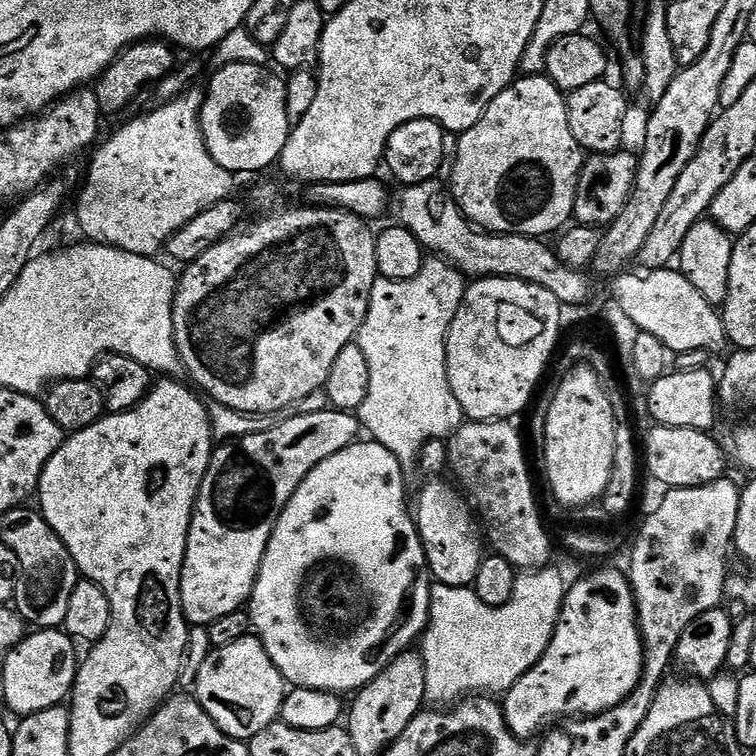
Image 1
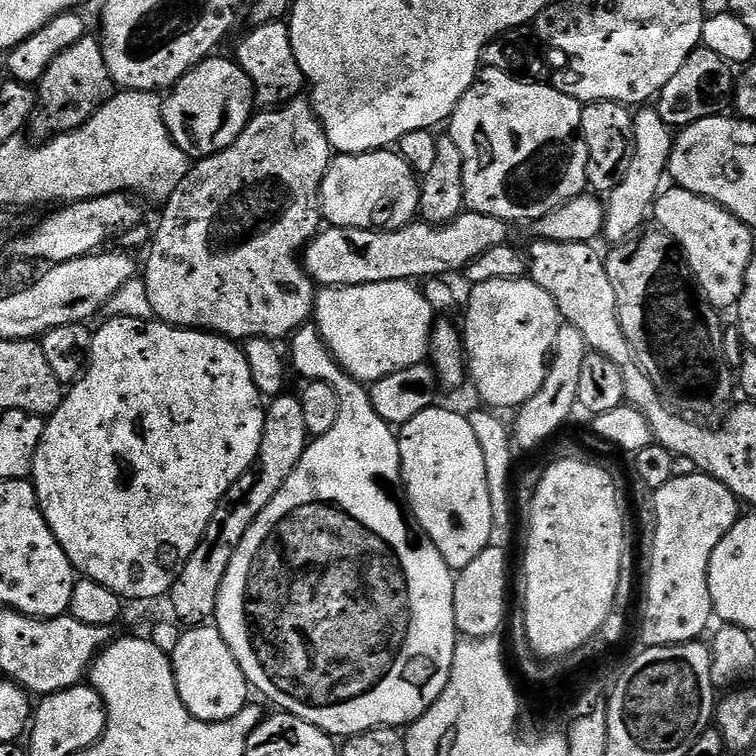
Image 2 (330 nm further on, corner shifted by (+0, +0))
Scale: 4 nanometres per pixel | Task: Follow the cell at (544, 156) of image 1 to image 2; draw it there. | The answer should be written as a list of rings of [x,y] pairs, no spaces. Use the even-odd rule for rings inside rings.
[[[485,67],[472,84],[470,90],[458,102],[450,117],[450,135],[462,150],[462,182],[464,183],[464,202],[471,211],[478,214],[490,214],[499,220],[515,222],[525,220],[531,222],[550,214],[550,210],[560,208],[566,202],[570,202],[575,196],[585,195],[588,188],[588,151],[586,142],[580,137],[580,109],[582,105],[579,100],[568,96],[559,87],[551,88],[548,82],[533,82],[528,78],[521,78],[502,68]]]

